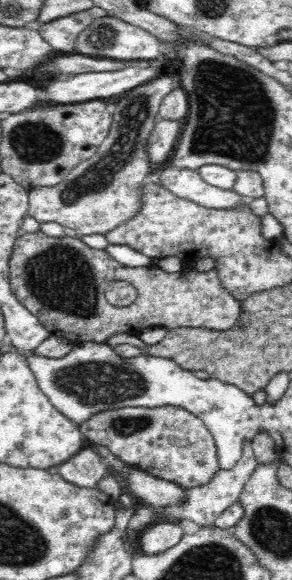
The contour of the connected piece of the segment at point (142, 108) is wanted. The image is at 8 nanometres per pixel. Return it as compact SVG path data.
M161 76L149 84L143 84L131 92L127 92L115 106L112 116L111 130L108 138L101 143L97 153L88 160L81 162L68 176L64 182L56 186L37 187L28 190L28 210L26 217L34 218L41 224L44 222L57 222L69 230L73 235L89 235L110 233L121 223L137 218L145 204L144 187L154 172L159 170L157 164L149 157L149 138L152 137L156 122L161 120L158 114L163 98L171 90L179 88L179 80L173 76Z

